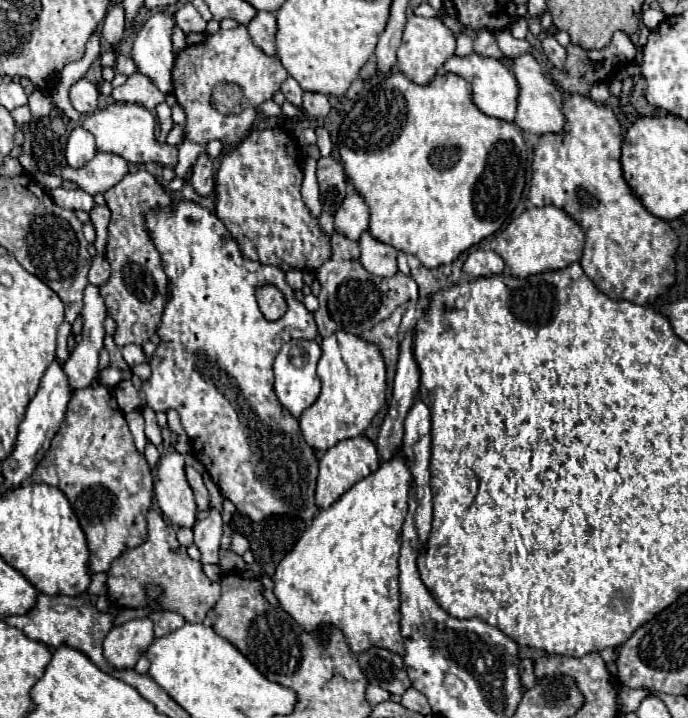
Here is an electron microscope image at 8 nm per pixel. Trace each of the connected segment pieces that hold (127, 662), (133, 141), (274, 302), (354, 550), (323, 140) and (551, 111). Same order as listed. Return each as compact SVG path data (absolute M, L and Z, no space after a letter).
M148 618L114 626L104 638L104 658L114 670L134 668L154 640L154 624Z
M112 102L104 108L94 110L94 114L86 116L82 126L96 138L98 152L118 154L132 164L156 162L156 164L168 166L168 168L176 168L176 164L178 164L178 146L158 144L158 140L154 136L154 116L140 104Z
M274 286L258 288L256 290L256 300L258 300L258 306L260 306L266 320L278 320L286 312L286 300L284 300L282 292Z
M398 450L390 460L382 462L376 472L356 482L330 508L320 510L296 546L278 564L274 574L274 594L280 606L308 632L322 624L332 624L344 632L352 652L366 652L370 646L380 646L396 654L404 654L400 636L400 588L398 588L398 556L400 532L408 512L408 492L412 474L404 454Z
M318 126L316 128L316 136L318 136L318 148L322 152L322 156L330 156L332 152L332 142L330 142L330 136L328 136L328 130L324 126Z
M520 54L514 58L508 58L510 72L514 74L518 82L518 112L514 118L514 124L526 132L532 132L536 136L546 132L560 134L564 128L564 114L562 114L562 92L560 88L542 74L538 62L532 54Z

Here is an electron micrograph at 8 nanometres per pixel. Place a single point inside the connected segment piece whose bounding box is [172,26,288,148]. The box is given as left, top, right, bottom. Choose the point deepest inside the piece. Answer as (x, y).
(229, 55)

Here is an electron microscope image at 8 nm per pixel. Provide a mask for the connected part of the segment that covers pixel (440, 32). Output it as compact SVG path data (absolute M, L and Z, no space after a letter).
M410 16L404 28L402 44L398 48L398 68L414 84L428 84L434 78L434 74L444 66L444 62L454 54L454 50L456 50L456 38L452 30L446 28L438 16L434 18Z

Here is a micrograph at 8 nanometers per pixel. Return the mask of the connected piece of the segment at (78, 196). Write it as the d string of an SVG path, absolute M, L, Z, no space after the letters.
M56 188L56 190L50 192L50 196L52 196L52 200L54 200L58 206L62 206L62 208L66 208L66 210L82 210L82 212L90 212L90 210L96 206L94 198L92 198L88 192L80 190L80 188L78 188L78 190Z

